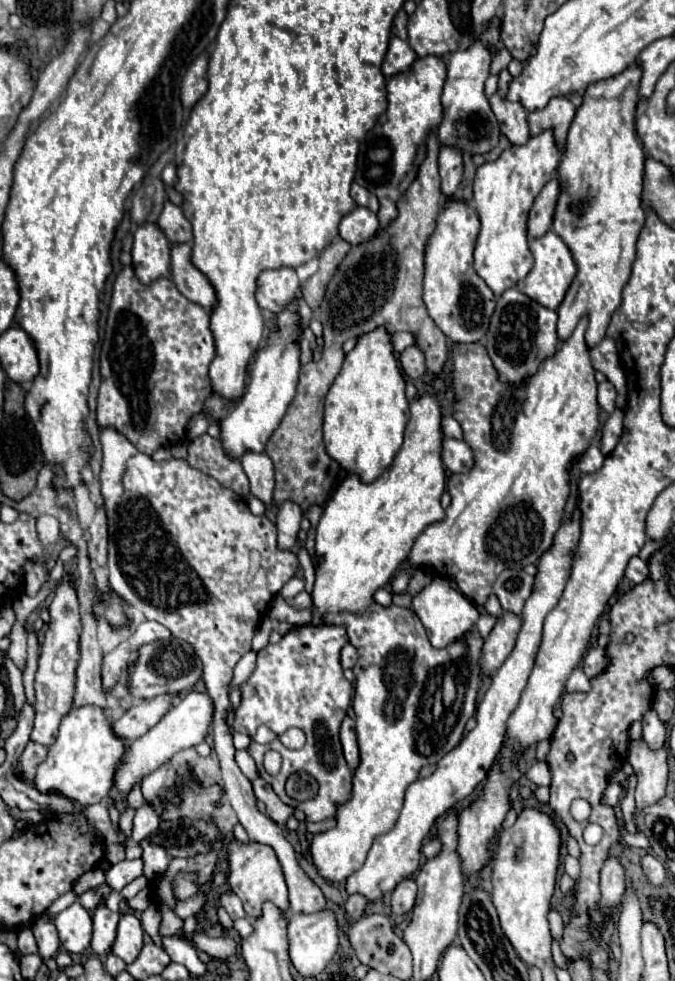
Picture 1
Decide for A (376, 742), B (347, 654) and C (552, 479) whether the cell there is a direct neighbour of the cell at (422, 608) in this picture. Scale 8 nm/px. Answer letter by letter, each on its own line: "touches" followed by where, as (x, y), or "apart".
A: touches (428, 636)
B: apart
C: touches (457, 588)

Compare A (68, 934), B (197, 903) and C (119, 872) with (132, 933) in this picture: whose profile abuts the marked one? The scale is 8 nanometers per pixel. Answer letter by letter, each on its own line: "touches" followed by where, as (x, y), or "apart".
A: apart
B: apart
C: apart

